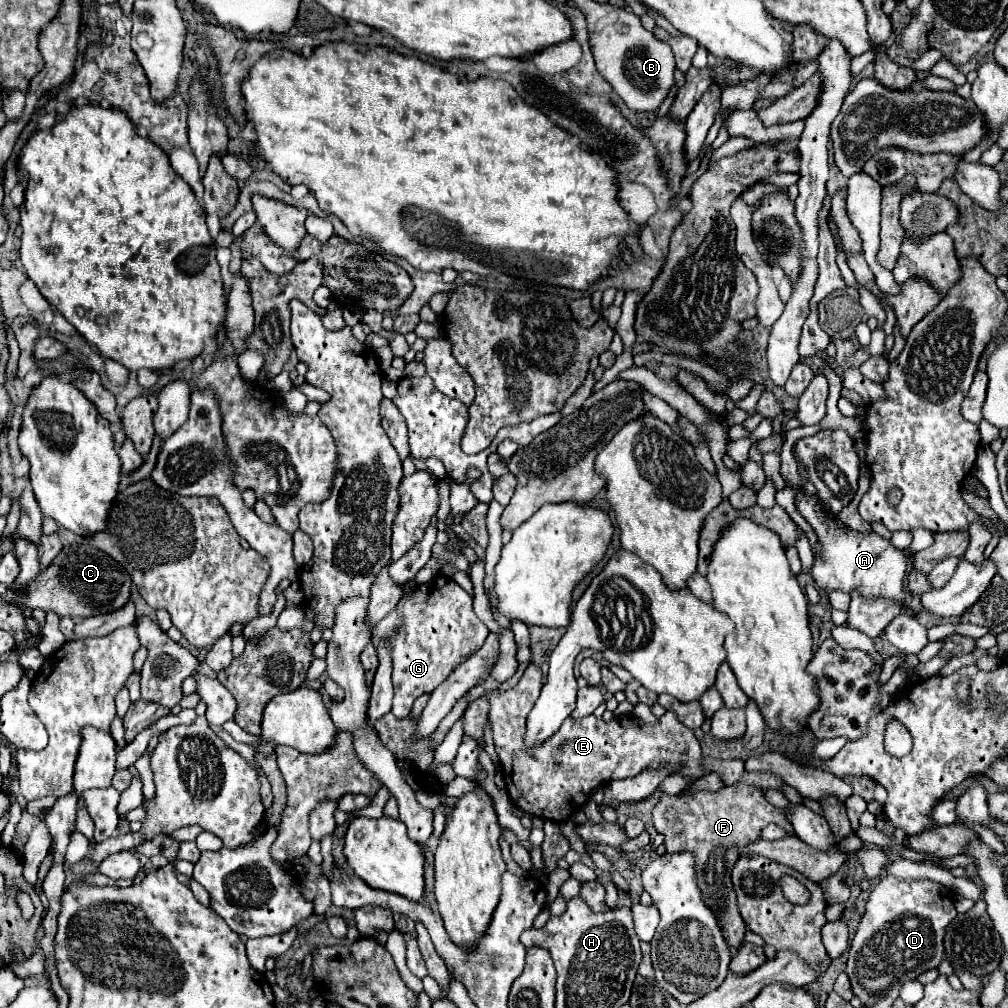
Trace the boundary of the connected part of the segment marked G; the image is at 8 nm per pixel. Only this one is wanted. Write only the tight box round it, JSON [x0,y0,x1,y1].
[374,576,488,718]

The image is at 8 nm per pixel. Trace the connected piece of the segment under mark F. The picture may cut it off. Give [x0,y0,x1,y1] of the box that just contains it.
[652,784,794,950]

